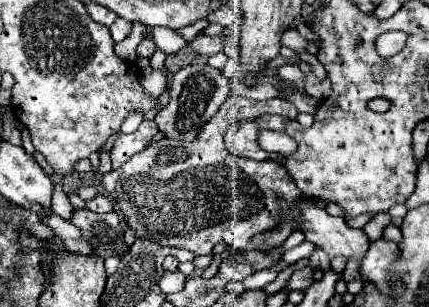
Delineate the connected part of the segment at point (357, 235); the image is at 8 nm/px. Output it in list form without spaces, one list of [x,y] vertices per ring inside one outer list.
[[[304,202],[300,208],[300,230],[306,234],[308,242],[322,248],[328,258],[344,256],[346,260],[356,258],[358,262],[362,262],[370,242],[362,229],[348,228],[344,218],[330,216],[314,202]]]

